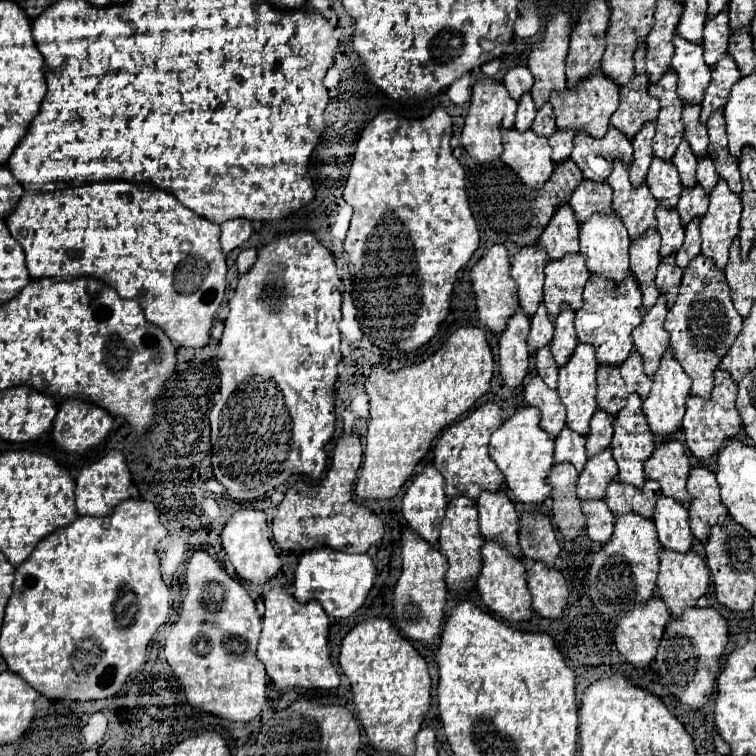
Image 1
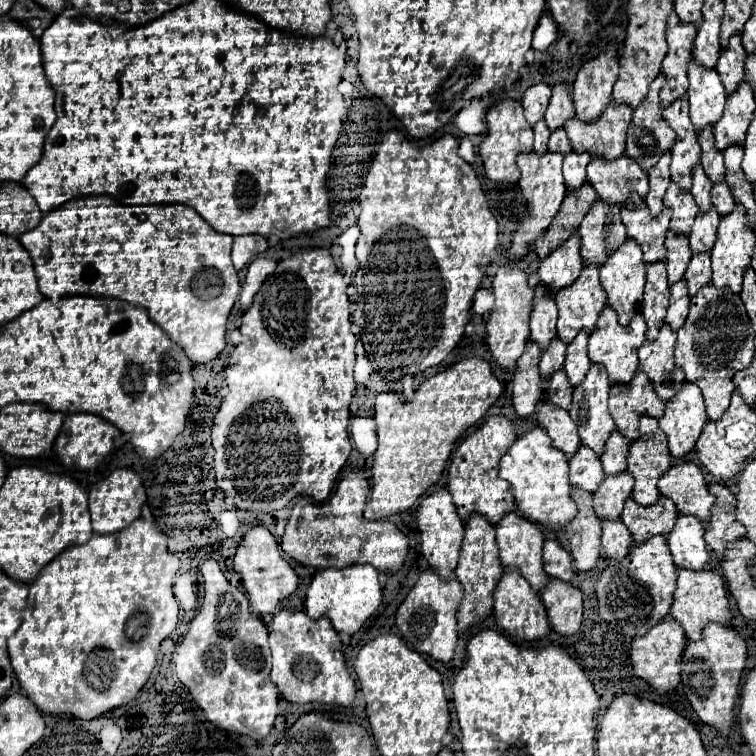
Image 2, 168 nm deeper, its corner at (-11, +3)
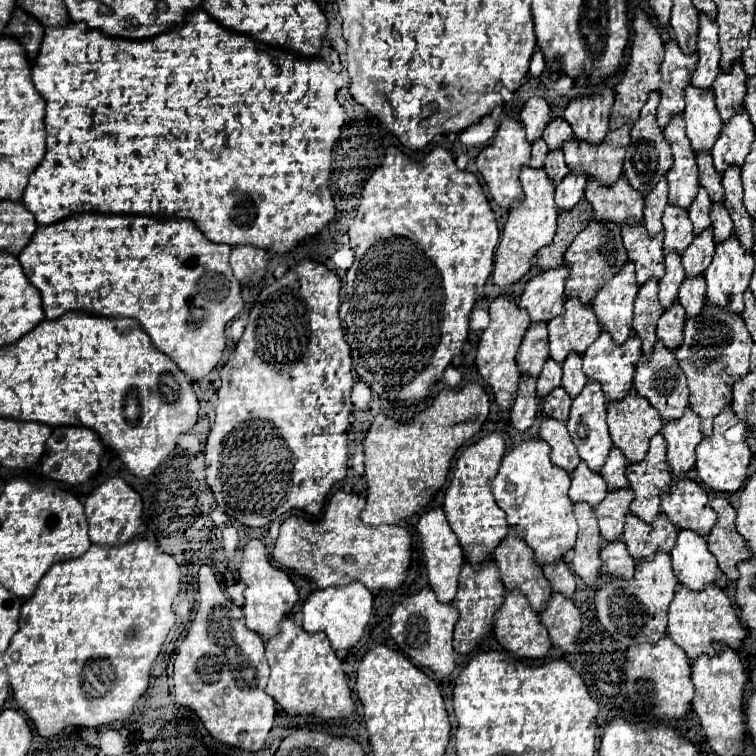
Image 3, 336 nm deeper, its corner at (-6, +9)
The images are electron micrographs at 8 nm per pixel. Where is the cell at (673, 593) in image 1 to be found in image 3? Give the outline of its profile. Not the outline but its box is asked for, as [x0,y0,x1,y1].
[667,584,745,660]

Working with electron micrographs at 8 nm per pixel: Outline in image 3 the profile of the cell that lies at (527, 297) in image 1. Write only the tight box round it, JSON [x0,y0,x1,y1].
[517,322,549,376]

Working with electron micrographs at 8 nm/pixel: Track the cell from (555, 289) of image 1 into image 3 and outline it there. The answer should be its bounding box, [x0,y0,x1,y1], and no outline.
[549,298,599,362]

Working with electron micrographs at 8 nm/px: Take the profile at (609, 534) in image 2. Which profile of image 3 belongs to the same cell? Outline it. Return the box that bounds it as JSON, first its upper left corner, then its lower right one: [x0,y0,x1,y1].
[601,540,635,578]

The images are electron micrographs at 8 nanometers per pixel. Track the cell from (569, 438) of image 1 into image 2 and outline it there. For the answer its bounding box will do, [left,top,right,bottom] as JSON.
[570,446,606,494]

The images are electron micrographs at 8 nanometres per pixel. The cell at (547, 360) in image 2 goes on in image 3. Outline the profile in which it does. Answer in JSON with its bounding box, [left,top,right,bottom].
[537,358,561,398]

